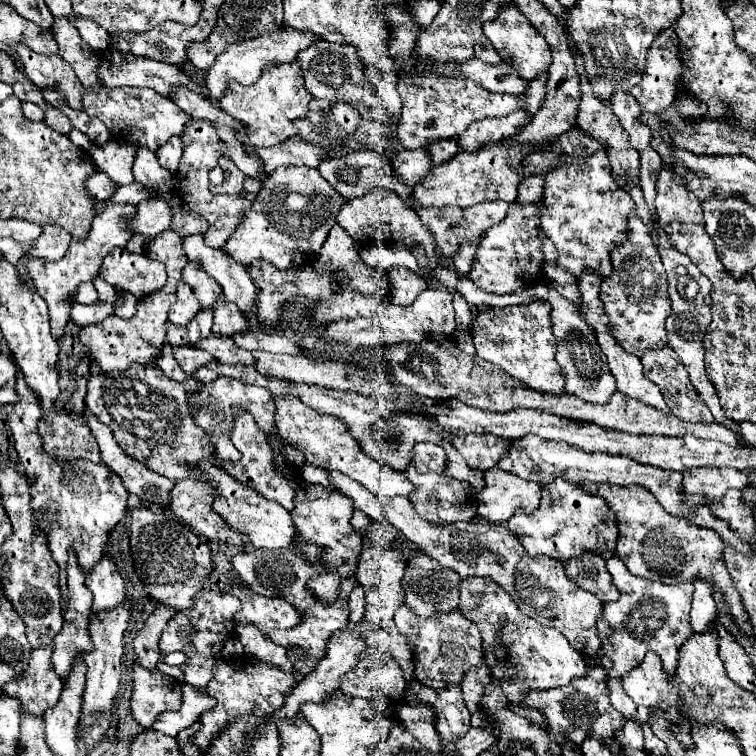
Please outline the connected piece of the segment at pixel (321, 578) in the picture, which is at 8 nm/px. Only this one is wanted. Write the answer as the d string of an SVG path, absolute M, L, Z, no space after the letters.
M321 573L321 575L315 575L311 581L309 581L309 591L323 603L333 603L341 589L339 589L339 577L335 573Z

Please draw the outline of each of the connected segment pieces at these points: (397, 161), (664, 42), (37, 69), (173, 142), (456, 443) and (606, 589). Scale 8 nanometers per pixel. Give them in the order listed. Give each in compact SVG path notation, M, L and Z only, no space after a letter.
M413 149L413 151L401 151L393 159L393 169L401 175L401 179L407 185L417 185L433 171L435 163L431 159L429 149Z
M665 29L657 41L653 43L649 55L647 55L647 65L643 79L637 87L631 89L631 95L637 99L641 105L641 111L647 113L665 113L665 109L675 101L677 93L677 83L681 79L681 57L679 57L679 39L673 29Z
M17 45L17 55L23 61L25 73L39 89L55 89L63 93L71 109L81 109L81 97L85 93L81 81L73 69L59 55L37 55L25 45Z
M171 137L165 145L161 145L161 149L157 149L157 157L161 161L163 169L169 169L171 173L175 173L179 169L179 159L183 153L183 141L181 137Z
M451 433L449 441L465 457L467 465L473 469L479 469L479 471L495 467L497 461L501 461L501 457L505 457L505 453L509 451L509 445L511 445L511 441L505 441L503 437L497 437L491 433L483 433L483 435Z
M585 553L585 557L575 557L573 561L565 561L565 575L581 589L599 597L601 603L609 603L619 597L617 587L613 585L609 571L605 569L605 557L597 557L597 553Z

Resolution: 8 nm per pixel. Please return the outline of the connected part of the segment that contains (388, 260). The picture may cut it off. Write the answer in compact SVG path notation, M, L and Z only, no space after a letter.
M361 247L359 249L361 259L377 269L389 271L393 265L401 265L407 267L415 273L415 269L419 267L417 257L409 251L409 249L391 249L391 247Z

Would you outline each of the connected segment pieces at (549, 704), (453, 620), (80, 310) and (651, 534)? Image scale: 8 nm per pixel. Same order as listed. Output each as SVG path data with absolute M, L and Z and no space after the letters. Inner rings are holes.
M591 667L585 671L583 677L575 677L565 687L555 687L547 691L531 691L525 699L525 705L539 709L549 723L549 731L559 733L563 737L571 737L577 745L583 743L585 737L593 739L609 739L615 735L621 725L625 725L625 717L613 709L609 701L609 687L607 687L607 673L603 667Z
M401 605L395 613L395 623L401 635L407 637L409 647L413 653L417 653L415 663L415 675L425 685L431 685L435 689L445 689L447 685L455 683L459 685L465 671L471 667L481 667L481 635L473 621L463 617L459 611L453 613L439 613L431 619L421 619L417 615L411 615L405 605Z
M115 289L115 301L113 301L113 303L101 303L101 301L97 301L97 303L93 303L93 305L79 305L79 303L73 305L71 319L73 319L77 325L81 325L81 327L103 321L105 317L113 315L115 305L121 303L121 293L123 293L121 289Z
M581 483L581 485L589 493L597 493L605 501L609 501L609 507L619 521L617 523L619 539L617 539L615 555L627 565L627 569L633 575L661 583L683 583L693 579L703 579L709 585L715 583L717 589L721 589L723 593L725 607L729 609L729 615L733 617L737 629L741 629L741 633L745 633L747 637L753 637L749 615L741 605L741 593L733 589L733 581L729 577L729 571L725 569L723 541L721 537L717 537L717 533L693 525L693 521L667 513L659 505L659 501L641 485L631 485L631 487L619 487L609 483Z

